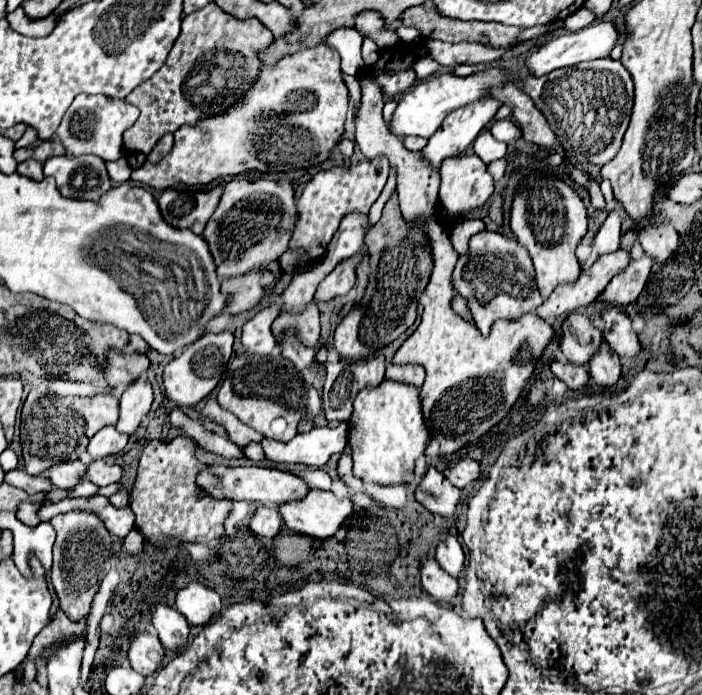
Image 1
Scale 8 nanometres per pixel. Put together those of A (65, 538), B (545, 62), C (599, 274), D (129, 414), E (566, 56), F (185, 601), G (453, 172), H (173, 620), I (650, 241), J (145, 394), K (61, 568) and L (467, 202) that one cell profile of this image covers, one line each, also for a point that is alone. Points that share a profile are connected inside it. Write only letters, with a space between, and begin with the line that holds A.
A K
B E
C
D J
F
G L
H
I

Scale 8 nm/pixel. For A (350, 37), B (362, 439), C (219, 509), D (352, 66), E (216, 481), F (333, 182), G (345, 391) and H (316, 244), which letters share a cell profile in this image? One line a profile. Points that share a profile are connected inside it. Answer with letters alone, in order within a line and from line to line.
A D
B
C
E
F H
G

